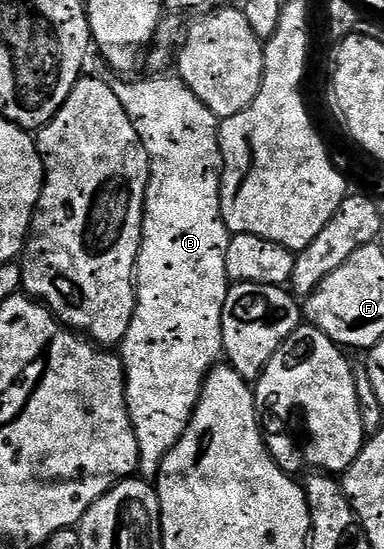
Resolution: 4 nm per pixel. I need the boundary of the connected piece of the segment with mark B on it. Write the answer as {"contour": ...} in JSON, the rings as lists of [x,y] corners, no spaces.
{"contour":[[[94,40],[86,47],[81,76],[107,83],[142,139],[150,163],[148,194],[144,200],[144,230],[136,260],[134,319],[130,319],[130,331],[126,331],[118,346],[118,356],[124,362],[126,403],[138,439],[138,473],[141,478],[152,479],[159,471],[162,459],[166,459],[178,439],[182,439],[200,402],[204,378],[224,352],[222,307],[230,284],[226,275],[226,247],[230,234],[220,210],[220,119],[179,76],[158,75],[156,79],[134,82],[134,79],[125,79],[113,72]]]}

